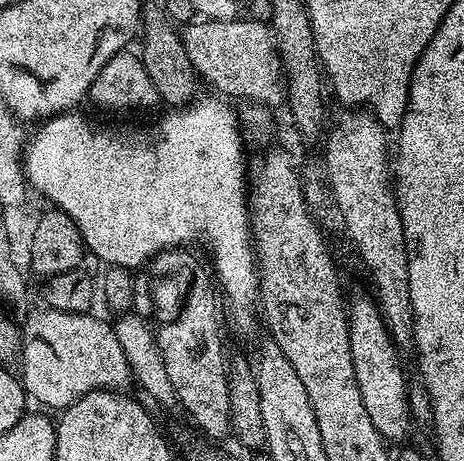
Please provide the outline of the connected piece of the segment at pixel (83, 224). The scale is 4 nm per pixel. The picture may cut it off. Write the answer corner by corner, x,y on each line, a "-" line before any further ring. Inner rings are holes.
197,96
191,103
173,108
161,119
157,125
152,125
149,129
99,129
96,125
91,125
86,118
80,114
80,111
69,111
59,113
56,117
47,118
39,126
36,134
31,134
23,151
24,171
29,186
36,189
42,196
48,200
55,208
61,209
78,227
78,231
84,240
85,250
92,253
100,261
105,261
105,266
117,265
120,268
128,268
133,271
139,270
139,265
147,266
152,258
163,253
165,249
175,249
177,247
191,246
191,241
202,241
210,243
212,257
215,260
214,268
219,286
228,295
230,305
230,323
236,327
242,336
248,337
258,325
258,302
260,300
260,271
258,268
258,258
254,248
254,236
250,224
250,206
248,203
248,194
250,192
250,165
246,160
244,162
244,137
240,134
241,126
238,124
238,113
231,109
227,100
219,96
212,97

